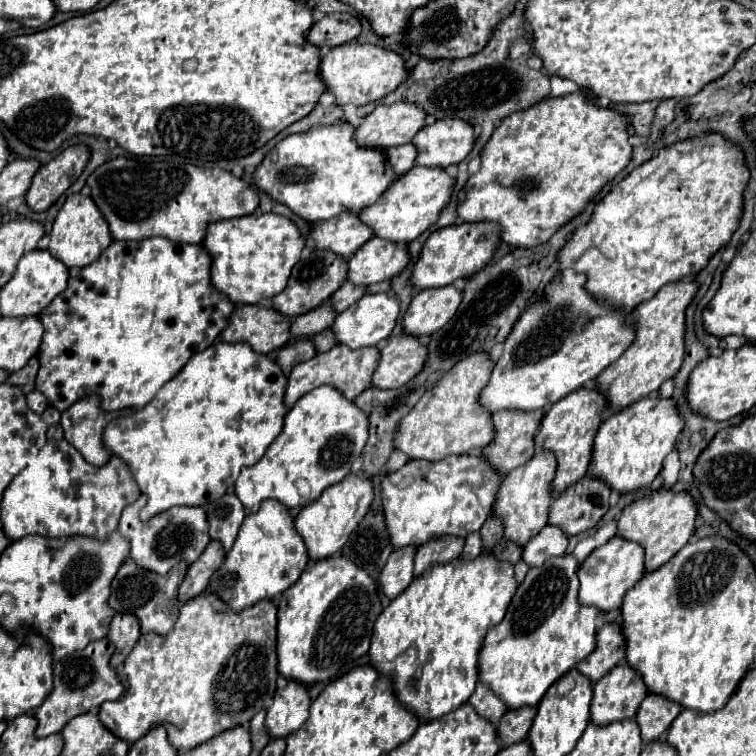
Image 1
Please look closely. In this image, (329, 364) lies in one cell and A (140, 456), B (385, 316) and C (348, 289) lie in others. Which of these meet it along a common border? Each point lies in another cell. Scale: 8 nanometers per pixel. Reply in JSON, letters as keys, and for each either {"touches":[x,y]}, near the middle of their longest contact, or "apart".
{"A":{"touches":[283,395]},"B":{"touches":[355,348]},"C":"apart"}

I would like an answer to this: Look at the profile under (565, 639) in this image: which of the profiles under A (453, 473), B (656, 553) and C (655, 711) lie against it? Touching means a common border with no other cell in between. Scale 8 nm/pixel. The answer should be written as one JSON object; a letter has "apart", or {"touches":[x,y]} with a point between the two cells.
{"A":"apart","B":"apart","C":"apart"}

